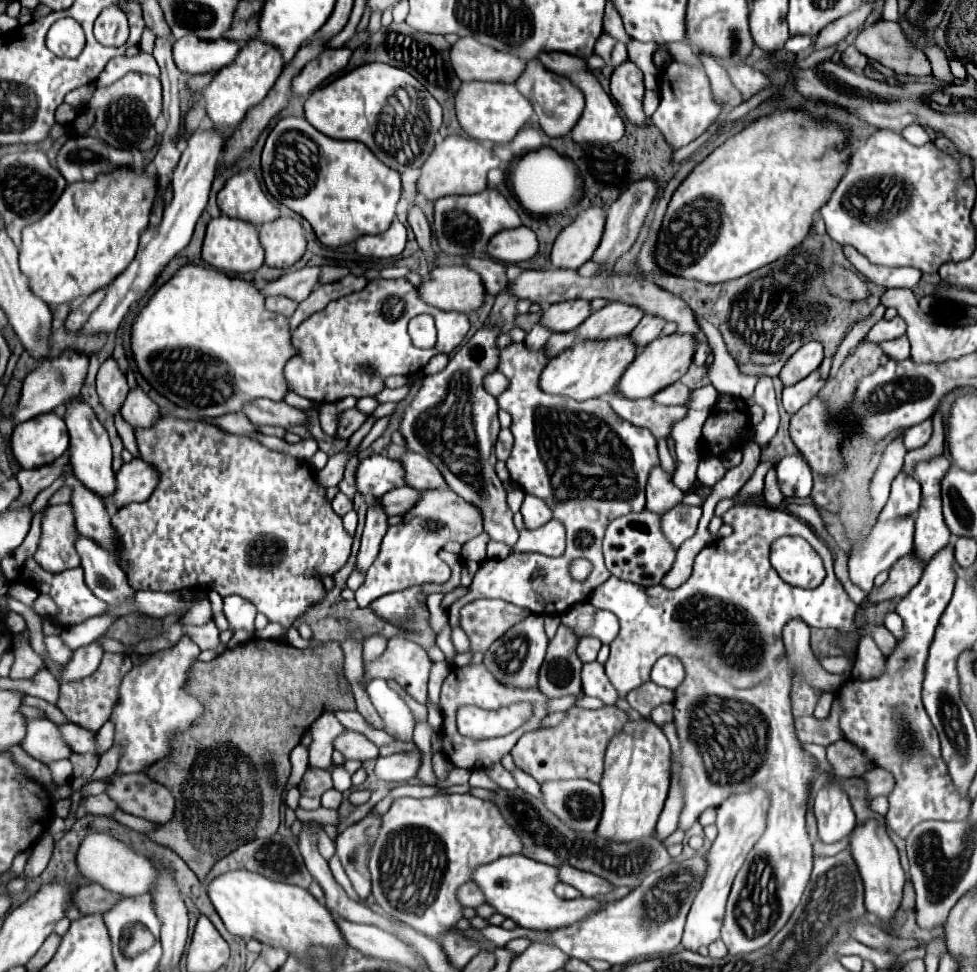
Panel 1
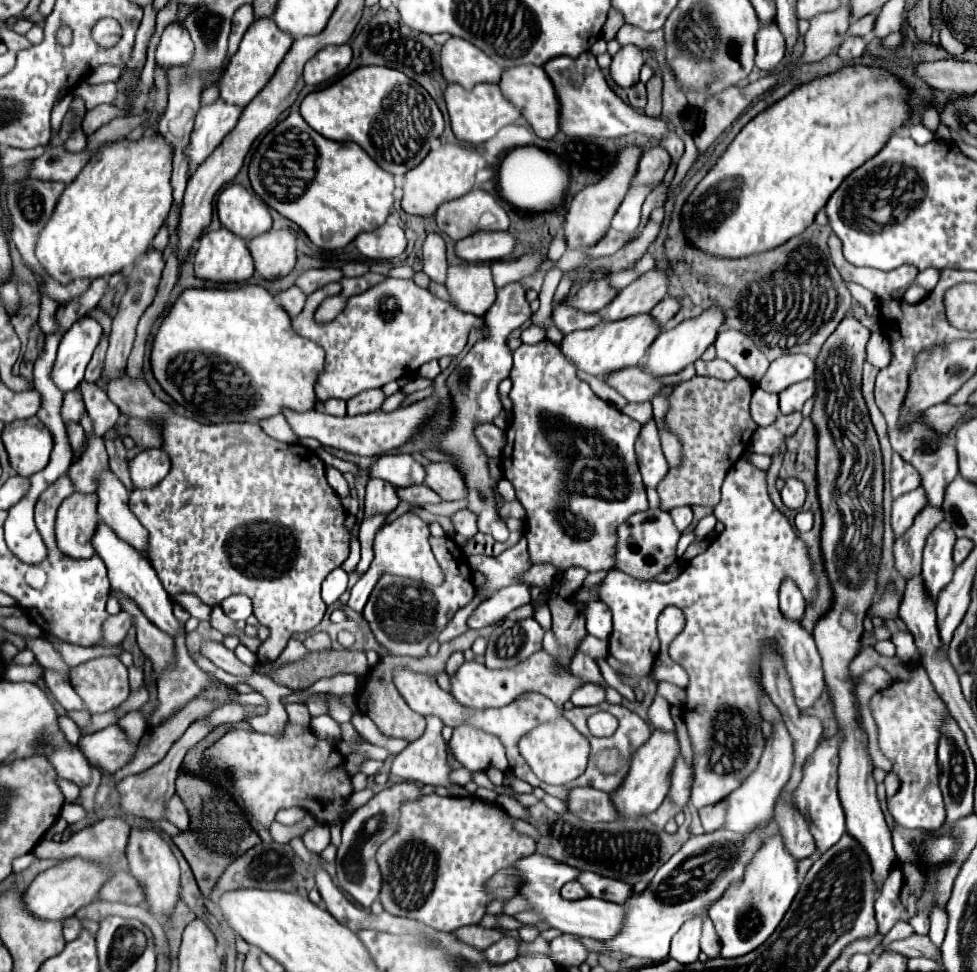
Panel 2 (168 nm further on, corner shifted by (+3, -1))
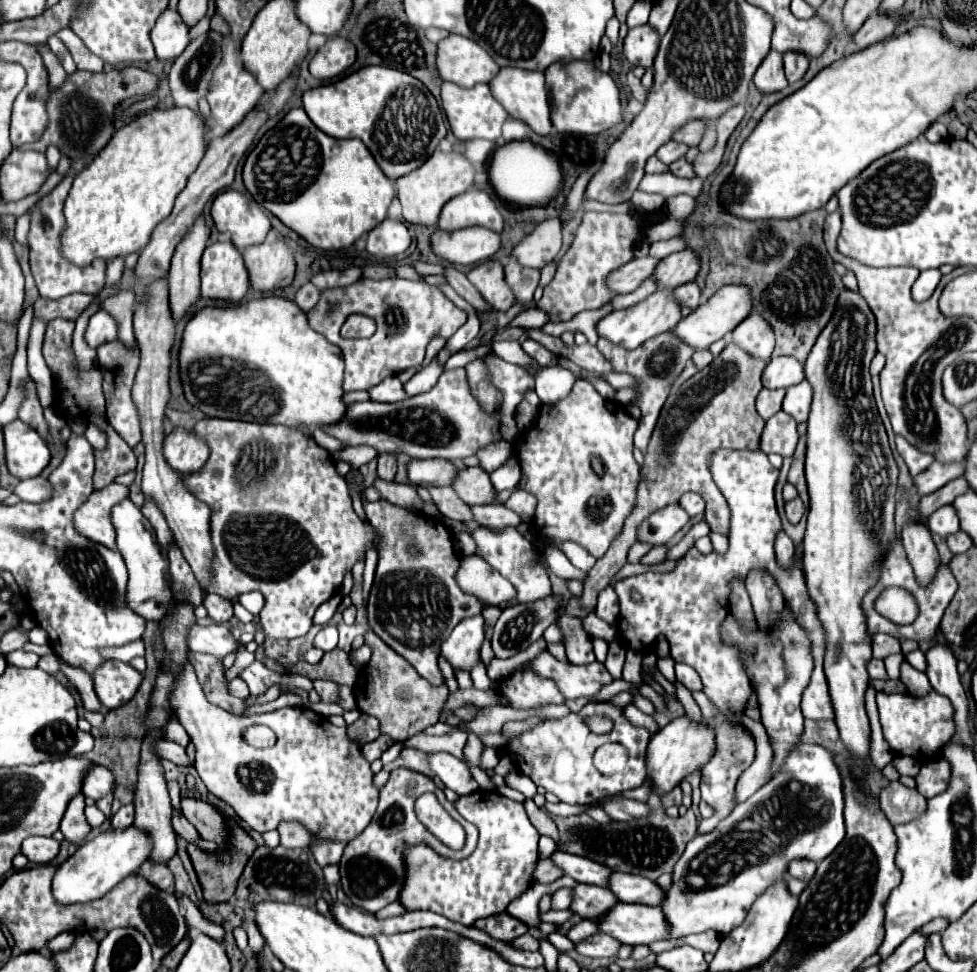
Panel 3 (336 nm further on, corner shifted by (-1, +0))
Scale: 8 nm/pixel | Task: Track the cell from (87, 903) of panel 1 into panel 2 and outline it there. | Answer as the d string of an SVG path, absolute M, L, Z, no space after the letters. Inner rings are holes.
M120 872L120 874L114 874L112 880L108 880L102 886L98 900L136 906L136 904L144 902L144 890L140 888L140 884L136 882L136 878L130 872Z

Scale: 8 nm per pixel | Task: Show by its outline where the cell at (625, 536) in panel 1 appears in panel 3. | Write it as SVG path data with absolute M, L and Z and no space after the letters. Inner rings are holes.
M680 503L668 505L652 513L638 529L640 541L650 541L654 545L664 545L676 531L680 531L690 521L690 515L684 513Z

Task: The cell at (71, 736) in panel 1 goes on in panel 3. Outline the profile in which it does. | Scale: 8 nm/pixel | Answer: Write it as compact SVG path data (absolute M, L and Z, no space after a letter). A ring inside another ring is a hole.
M158 741L156 751L158 751L158 755L160 755L162 759L168 759L168 761L172 761L172 763L178 765L178 767L194 767L194 763L190 761L190 757L186 755L186 749L180 747L178 743Z

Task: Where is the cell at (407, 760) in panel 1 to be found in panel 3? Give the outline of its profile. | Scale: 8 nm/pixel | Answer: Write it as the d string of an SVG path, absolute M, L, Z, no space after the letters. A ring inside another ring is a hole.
M428 753L432 777L438 777L448 789L458 795L468 795L478 789L478 783L470 775L470 769L450 753Z

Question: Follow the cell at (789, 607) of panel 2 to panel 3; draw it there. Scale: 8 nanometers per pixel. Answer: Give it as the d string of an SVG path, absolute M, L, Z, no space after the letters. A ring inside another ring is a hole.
M782 531L782 533L776 535L774 547L776 547L776 557L778 557L780 565L782 565L782 567L788 567L788 565L792 563L792 553L794 553L794 543L792 543L792 539Z

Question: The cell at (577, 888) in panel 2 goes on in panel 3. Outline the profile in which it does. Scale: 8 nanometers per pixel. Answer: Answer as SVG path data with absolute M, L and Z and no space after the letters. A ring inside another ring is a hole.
M576 885L574 887L574 901L572 909L582 917L582 919L596 919L602 917L612 905L618 905L616 897L612 897L612 891L606 887L596 887L596 885Z

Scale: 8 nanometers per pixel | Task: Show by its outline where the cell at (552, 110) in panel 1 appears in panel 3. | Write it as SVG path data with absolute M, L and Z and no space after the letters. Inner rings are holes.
M502 67L500 73L488 85L490 85L496 101L500 101L500 105L504 105L504 109L508 109L510 117L524 121L538 135L550 133L552 121L550 121L548 93L546 93L546 87L544 87L544 73L516 69L516 67Z

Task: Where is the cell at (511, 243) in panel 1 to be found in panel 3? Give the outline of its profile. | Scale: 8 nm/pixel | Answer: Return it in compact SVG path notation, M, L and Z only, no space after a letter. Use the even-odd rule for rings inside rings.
M466 227L460 231L436 229L430 237L436 257L452 265L472 265L490 259L500 247L500 235L484 227Z

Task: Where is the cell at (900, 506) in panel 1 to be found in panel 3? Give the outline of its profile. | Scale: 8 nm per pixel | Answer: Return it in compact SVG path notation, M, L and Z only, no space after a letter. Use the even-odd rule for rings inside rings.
M896 435L896 449L902 455L902 459L906 461L912 475L918 475L920 471L928 469L934 461L932 455L920 453L920 449L916 449L914 445L908 445L908 441L904 441L904 437L900 437L900 435Z

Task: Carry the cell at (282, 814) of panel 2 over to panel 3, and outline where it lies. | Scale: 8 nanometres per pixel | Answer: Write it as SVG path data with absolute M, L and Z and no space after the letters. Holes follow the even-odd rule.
M284 823L278 827L280 833L280 845L284 845L286 849L296 849L296 847L308 847L310 843L310 833L296 823Z

